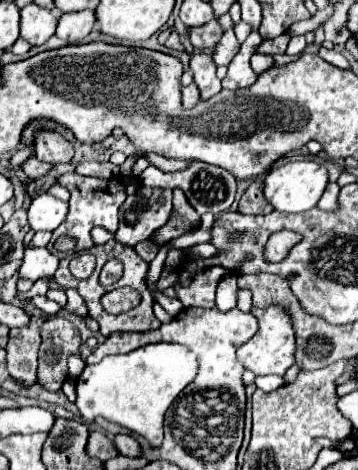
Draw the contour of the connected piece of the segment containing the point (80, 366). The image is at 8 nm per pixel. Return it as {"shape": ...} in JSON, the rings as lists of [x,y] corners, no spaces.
{"shape":[[[71,355],[68,358],[68,376],[77,378],[85,368],[86,364],[79,355]]]}

